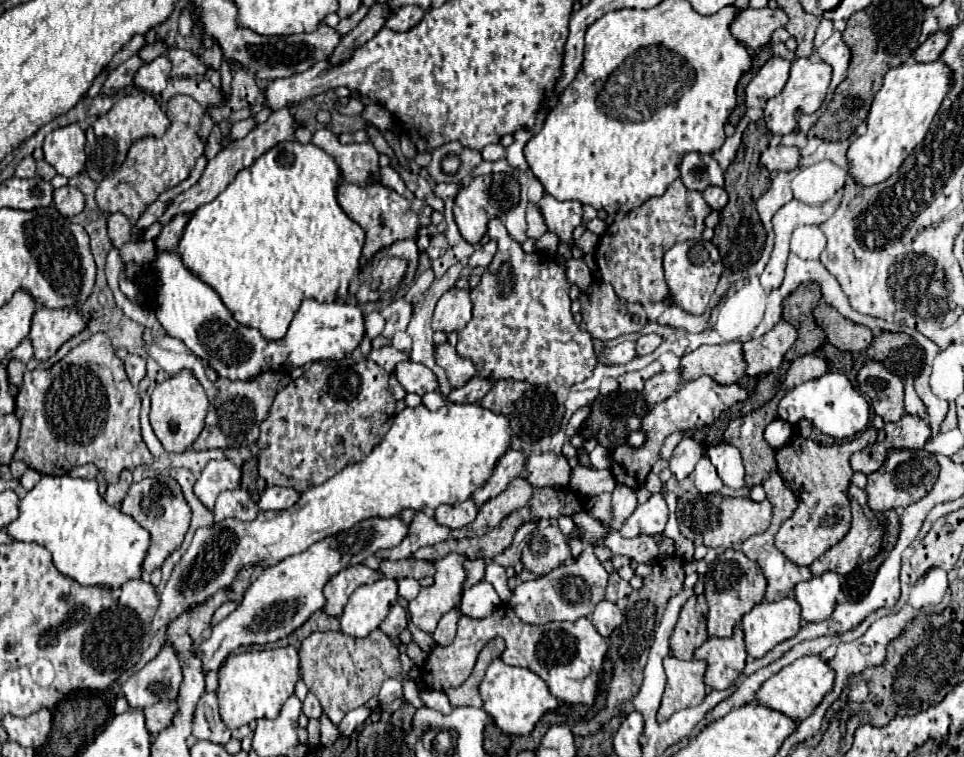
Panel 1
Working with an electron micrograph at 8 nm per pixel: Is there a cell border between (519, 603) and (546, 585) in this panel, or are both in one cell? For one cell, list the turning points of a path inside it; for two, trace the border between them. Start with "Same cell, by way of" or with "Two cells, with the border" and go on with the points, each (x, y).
Same cell, by way of (523, 594)

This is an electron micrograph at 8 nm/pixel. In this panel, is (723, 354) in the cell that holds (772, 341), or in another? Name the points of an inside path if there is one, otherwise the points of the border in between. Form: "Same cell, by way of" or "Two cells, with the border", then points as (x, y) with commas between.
Two cells, with the border (742, 344), (744, 359), (746, 362), (746, 374)

